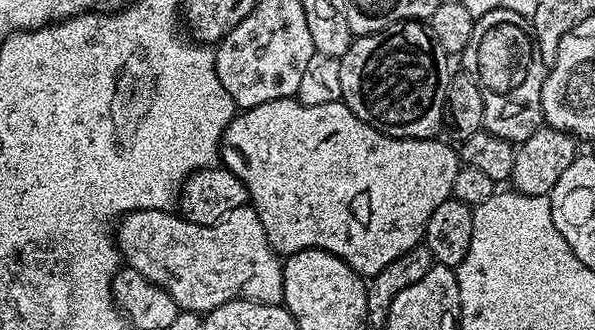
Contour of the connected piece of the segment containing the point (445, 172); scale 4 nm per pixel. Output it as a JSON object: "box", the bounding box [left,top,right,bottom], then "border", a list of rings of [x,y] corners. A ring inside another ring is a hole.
{"box":[219,98,461,277],"border":[[[298,98],[274,99],[265,105],[257,105],[240,110],[225,129],[223,141],[219,144],[222,166],[228,167],[233,174],[241,177],[249,196],[250,206],[255,208],[257,217],[261,217],[261,225],[265,225],[265,233],[269,237],[269,245],[280,257],[296,255],[299,251],[317,249],[336,255],[341,261],[350,265],[360,277],[370,277],[381,273],[385,265],[397,261],[401,253],[409,253],[409,249],[420,246],[427,233],[427,222],[433,217],[433,209],[441,205],[441,201],[452,198],[453,181],[457,177],[461,160],[454,146],[439,143],[433,139],[394,139],[375,127],[370,127],[361,117],[354,115],[346,103],[340,101],[329,105],[301,105]]]}

